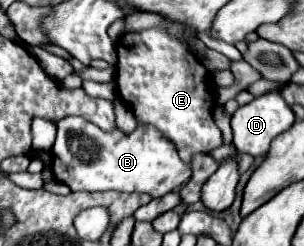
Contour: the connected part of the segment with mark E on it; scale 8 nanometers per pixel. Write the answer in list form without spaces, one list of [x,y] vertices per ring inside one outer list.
[[[162,28],[128,32],[116,44],[116,86],[124,104],[134,116],[156,126],[166,138],[174,140],[178,154],[190,164],[192,154],[208,154],[222,146],[222,132],[212,120],[214,94],[208,88],[208,70],[190,54],[182,40],[170,38]]]

